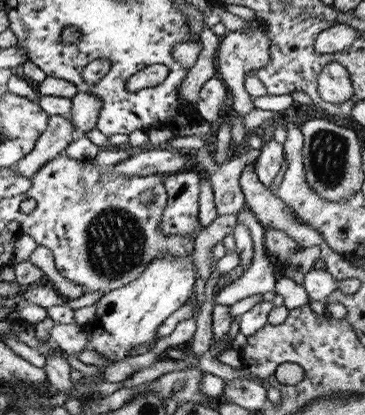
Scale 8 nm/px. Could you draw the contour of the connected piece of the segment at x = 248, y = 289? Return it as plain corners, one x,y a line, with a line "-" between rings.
240,210
236,214
236,223
245,224
252,239
252,259
248,268
235,281
225,285
213,299
217,305
233,305
250,295
267,293
274,289
273,261
265,254
263,226
251,212

